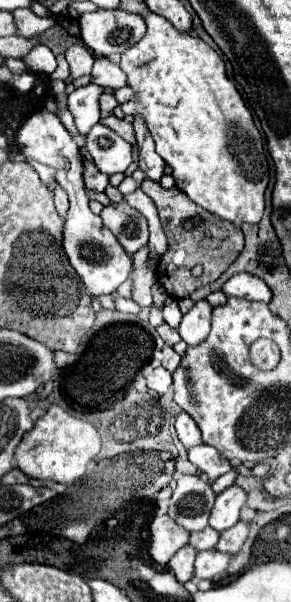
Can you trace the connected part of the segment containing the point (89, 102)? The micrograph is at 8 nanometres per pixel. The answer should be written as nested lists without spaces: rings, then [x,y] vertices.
[[[90,82],[86,86],[76,88],[70,96],[68,96],[68,110],[74,116],[76,128],[82,136],[86,136],[90,132],[90,128],[100,120],[100,108],[98,108],[98,98],[104,92],[104,88],[100,88],[98,84]]]

